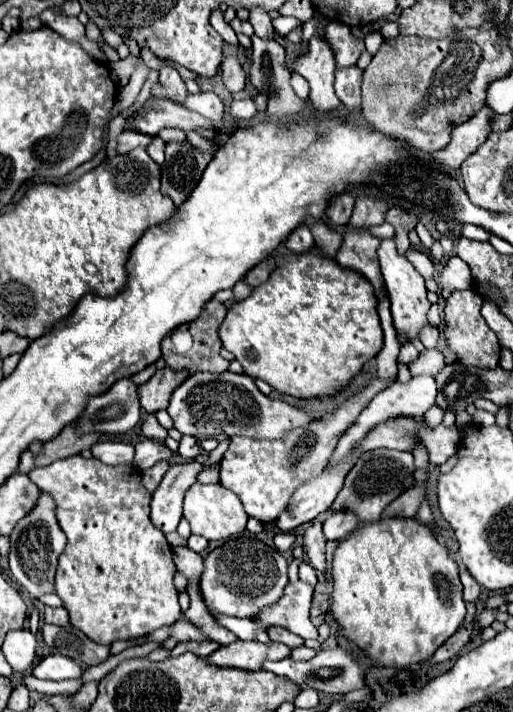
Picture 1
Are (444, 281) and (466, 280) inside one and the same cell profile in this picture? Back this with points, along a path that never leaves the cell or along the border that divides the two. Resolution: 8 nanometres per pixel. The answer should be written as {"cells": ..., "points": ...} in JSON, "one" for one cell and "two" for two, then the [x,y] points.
{"cells":"one","points":[[455,278]]}

